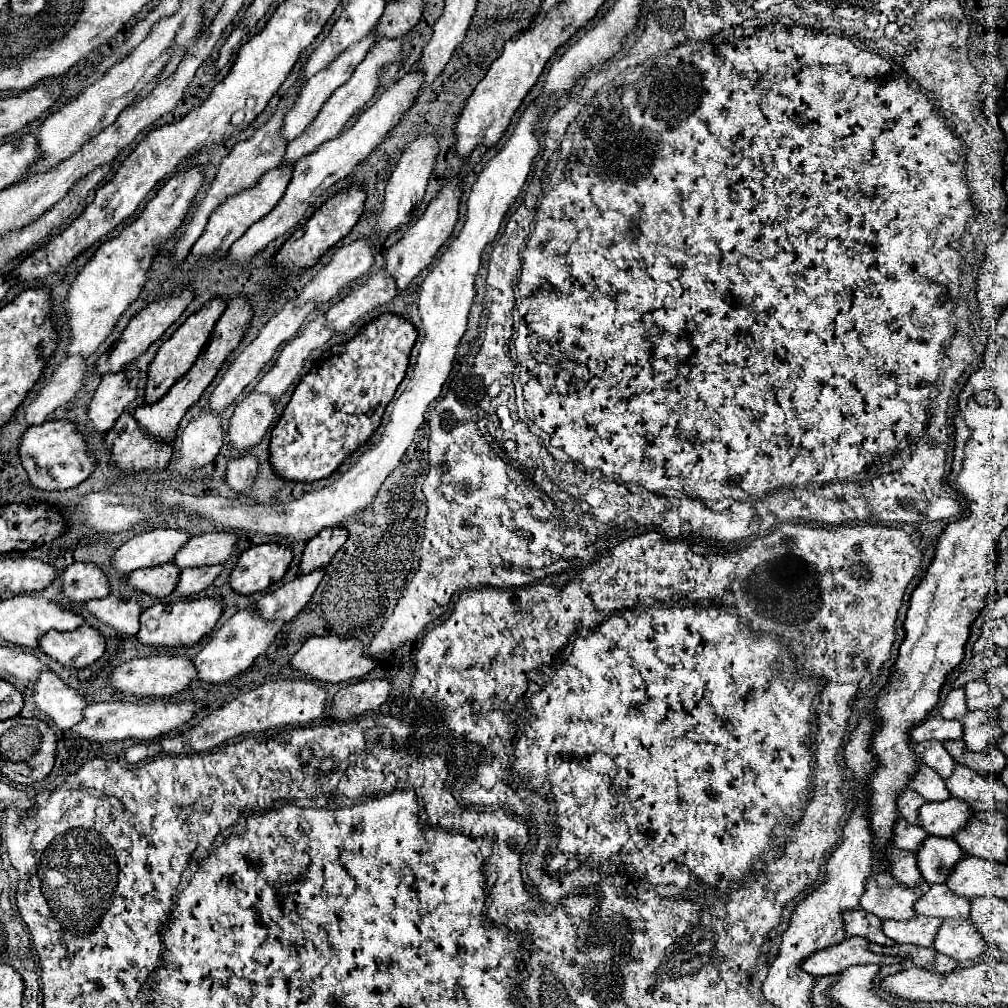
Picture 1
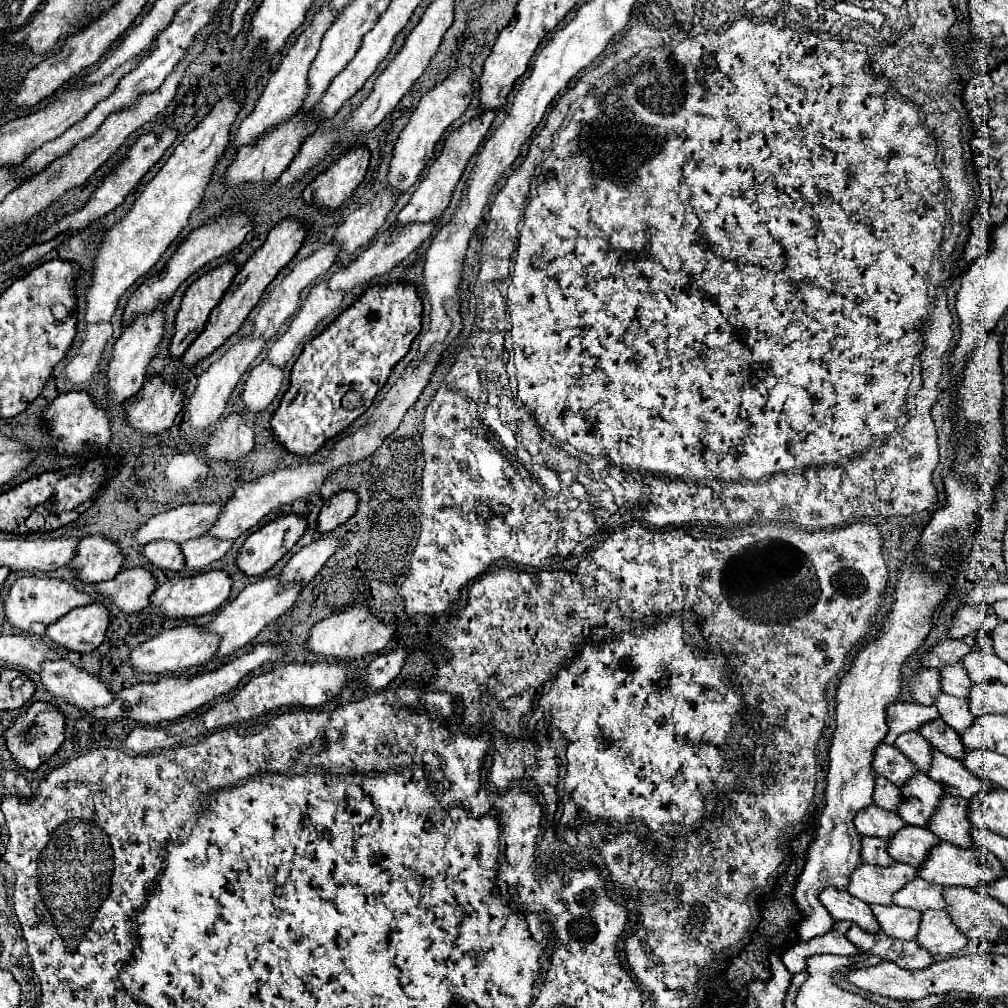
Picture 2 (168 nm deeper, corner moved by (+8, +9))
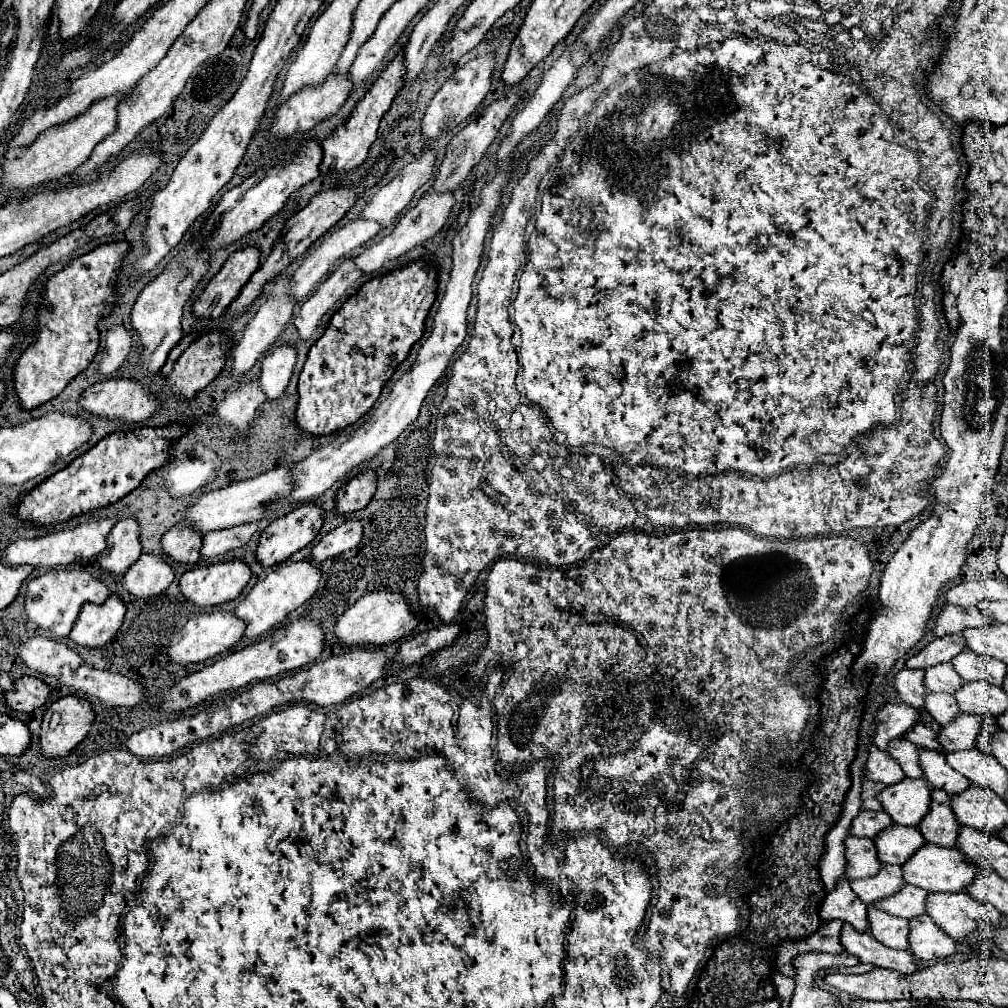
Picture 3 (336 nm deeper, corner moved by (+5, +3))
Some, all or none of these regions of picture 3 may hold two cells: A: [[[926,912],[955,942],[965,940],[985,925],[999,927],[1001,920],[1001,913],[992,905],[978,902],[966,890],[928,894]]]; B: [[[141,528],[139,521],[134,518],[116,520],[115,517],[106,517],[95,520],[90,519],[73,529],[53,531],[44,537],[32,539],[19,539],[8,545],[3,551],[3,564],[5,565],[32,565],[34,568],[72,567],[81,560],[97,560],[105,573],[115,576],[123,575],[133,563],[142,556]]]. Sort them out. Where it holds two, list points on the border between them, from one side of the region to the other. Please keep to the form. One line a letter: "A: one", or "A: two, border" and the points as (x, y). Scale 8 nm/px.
A: one
B: two, border (116, 520), (114, 526), (107, 534), (105, 547), (96, 556), (96, 559)

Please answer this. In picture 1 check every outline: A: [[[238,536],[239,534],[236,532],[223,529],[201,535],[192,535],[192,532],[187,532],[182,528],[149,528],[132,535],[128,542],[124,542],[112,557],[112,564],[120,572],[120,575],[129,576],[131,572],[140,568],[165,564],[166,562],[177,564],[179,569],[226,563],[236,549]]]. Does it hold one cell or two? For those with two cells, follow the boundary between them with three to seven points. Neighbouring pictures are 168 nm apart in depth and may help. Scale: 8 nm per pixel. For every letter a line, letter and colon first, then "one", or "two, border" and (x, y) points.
A: two, border (192, 535), (188, 542), (173, 556), (172, 561)

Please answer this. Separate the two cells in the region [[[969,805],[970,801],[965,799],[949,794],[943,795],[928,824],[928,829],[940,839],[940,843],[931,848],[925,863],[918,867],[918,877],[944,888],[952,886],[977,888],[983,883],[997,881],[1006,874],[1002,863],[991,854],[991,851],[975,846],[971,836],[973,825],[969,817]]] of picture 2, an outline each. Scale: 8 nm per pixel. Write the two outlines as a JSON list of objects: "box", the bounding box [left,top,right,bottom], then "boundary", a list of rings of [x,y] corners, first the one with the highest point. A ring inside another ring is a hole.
[{"box":[928,794,975,848],"boundary":[[[944,794],[939,807],[929,819],[928,829],[940,841],[952,843],[956,847],[970,848],[975,846],[971,836],[973,827],[969,817],[970,801]]]},{"box":[918,841,1006,888],"boundary":[[[940,841],[938,845],[931,848],[930,855],[927,856],[925,863],[918,868],[918,877],[944,888],[952,886],[977,888],[983,883],[997,881],[1006,874],[1002,863],[988,849],[979,846],[970,848],[956,847],[952,843],[944,841]]]}]

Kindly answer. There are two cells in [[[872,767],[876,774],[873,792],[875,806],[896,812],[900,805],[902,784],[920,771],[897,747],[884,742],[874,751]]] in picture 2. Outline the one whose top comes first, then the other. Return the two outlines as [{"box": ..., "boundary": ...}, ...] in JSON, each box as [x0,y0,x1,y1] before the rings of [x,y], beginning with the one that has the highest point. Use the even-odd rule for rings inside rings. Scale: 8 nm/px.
[{"box":[872,742,920,788],"boundary":[[[884,742],[874,751],[872,767],[876,776],[887,778],[888,781],[900,788],[915,774],[920,773],[913,766],[912,761],[905,757],[897,747]]]},{"box":[873,776,901,811],"boundary":[[[876,776],[874,781],[873,801],[875,806],[897,811],[901,800],[901,789],[888,781],[887,778]]]}]

